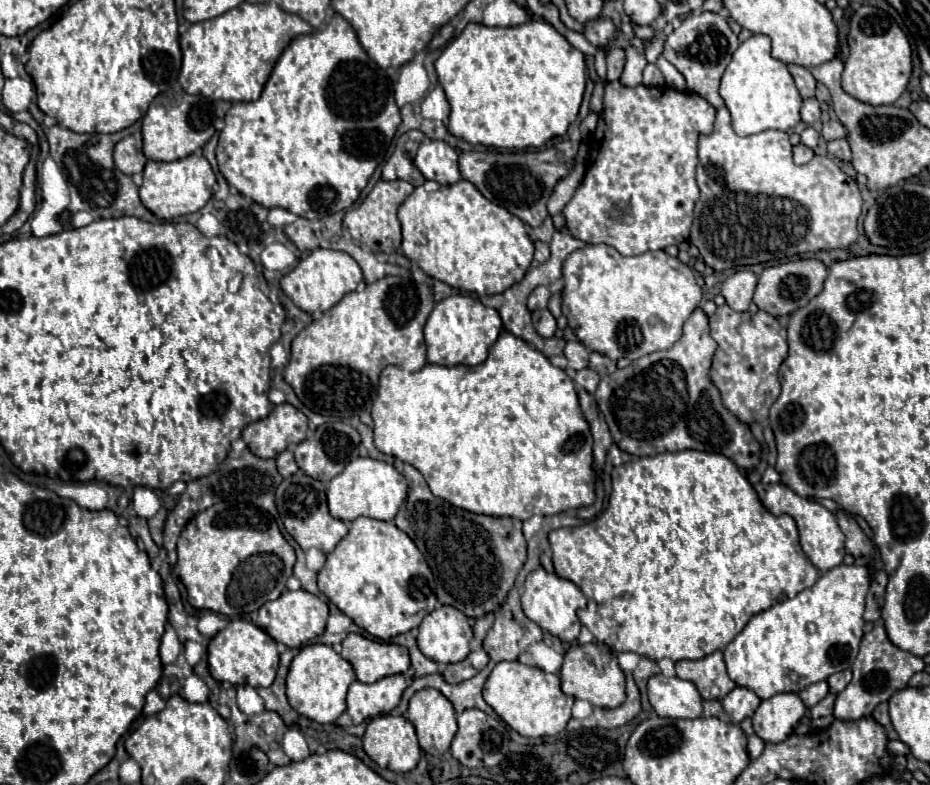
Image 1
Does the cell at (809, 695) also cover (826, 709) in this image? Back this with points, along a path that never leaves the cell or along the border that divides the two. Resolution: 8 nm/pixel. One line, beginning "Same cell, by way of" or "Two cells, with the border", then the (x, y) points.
Two cells, with the border (808, 710), (816, 706), (816, 704), (818, 704), (820, 700), (823, 700), (829, 694), (829, 691)

